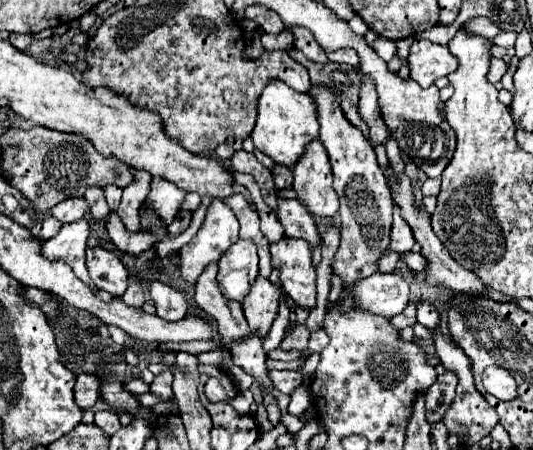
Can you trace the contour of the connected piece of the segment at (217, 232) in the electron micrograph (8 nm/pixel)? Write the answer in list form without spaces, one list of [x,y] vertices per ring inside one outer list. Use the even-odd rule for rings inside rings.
[[[213,199],[209,209],[207,209],[207,215],[205,215],[205,221],[201,223],[201,229],[197,231],[197,235],[181,247],[181,263],[179,263],[179,269],[181,269],[181,277],[195,285],[197,283],[197,277],[205,271],[205,267],[209,263],[215,263],[223,251],[227,247],[231,247],[235,241],[239,239],[239,221],[235,217],[235,213],[221,201],[221,199]],[[233,219],[233,221],[231,221]]]

